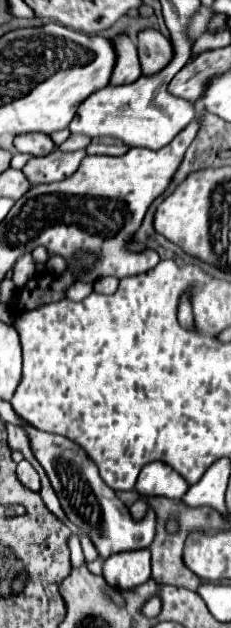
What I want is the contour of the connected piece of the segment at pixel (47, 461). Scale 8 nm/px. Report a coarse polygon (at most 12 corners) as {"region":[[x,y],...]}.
{"region":[[25,427],[65,515],[99,555],[151,545],[77,443]]}

